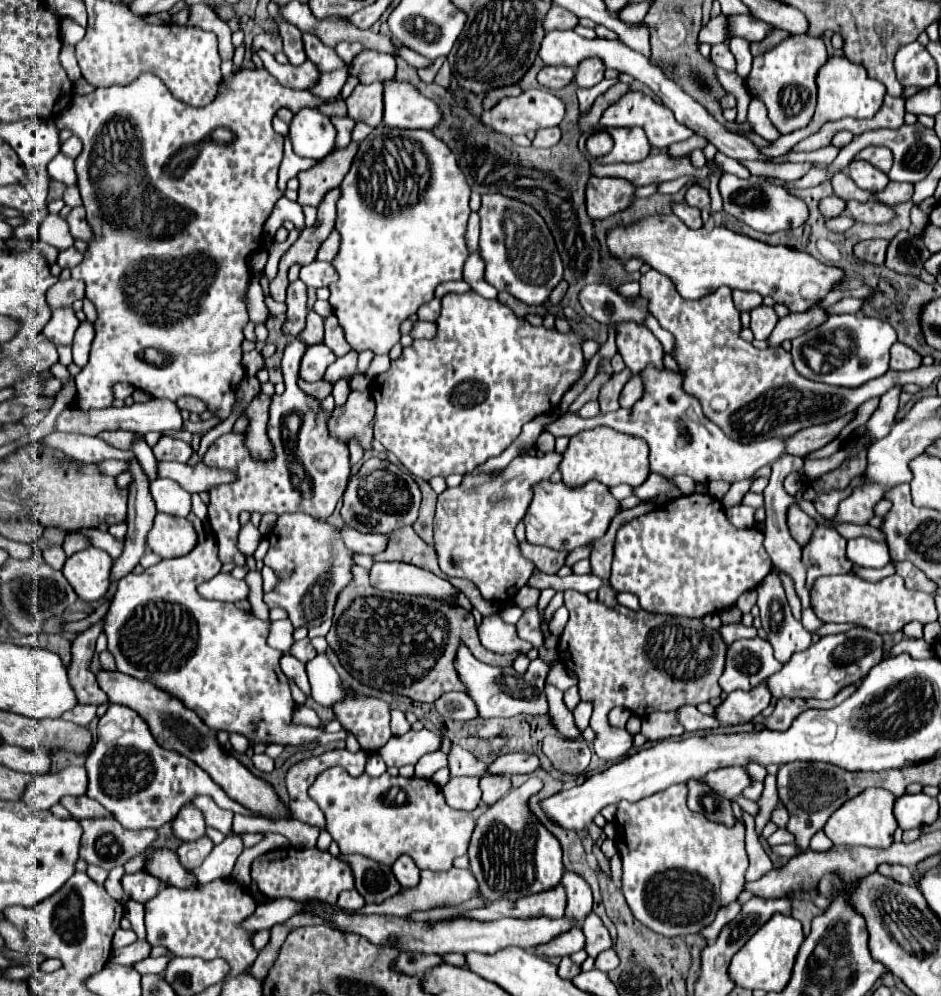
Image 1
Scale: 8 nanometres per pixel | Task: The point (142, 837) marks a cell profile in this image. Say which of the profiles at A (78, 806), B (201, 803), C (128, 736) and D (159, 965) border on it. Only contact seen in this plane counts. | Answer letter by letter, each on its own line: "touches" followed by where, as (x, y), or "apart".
A: touches (95, 818)
B: apart
C: touches (128, 828)
D: apart

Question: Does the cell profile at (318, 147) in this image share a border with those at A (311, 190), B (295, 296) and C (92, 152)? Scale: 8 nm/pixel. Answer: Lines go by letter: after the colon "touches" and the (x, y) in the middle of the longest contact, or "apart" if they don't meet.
A: touches (327, 155)
B: apart
C: touches (305, 107)

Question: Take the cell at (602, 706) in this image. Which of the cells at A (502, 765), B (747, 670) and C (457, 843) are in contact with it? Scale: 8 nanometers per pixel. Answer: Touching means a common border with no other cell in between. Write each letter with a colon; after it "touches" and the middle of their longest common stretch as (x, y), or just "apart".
A: apart
B: touches (723, 669)
C: apart

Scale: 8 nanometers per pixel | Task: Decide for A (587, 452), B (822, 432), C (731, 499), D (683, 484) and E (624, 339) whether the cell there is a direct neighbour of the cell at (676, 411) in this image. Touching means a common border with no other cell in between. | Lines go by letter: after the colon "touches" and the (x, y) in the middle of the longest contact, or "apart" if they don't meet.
A: touches (625, 434)
B: touches (783, 446)
C: touches (742, 479)
D: touches (684, 474)
E: touches (654, 367)

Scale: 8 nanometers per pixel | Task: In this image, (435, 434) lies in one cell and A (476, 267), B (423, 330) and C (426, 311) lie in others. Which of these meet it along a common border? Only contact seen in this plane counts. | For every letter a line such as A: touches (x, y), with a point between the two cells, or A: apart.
A: touches (481, 295)
B: touches (432, 338)
C: touches (440, 311)

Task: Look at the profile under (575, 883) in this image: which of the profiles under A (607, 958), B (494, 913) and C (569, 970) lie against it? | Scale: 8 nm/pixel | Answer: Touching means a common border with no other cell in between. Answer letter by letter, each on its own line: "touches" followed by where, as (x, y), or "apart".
A: apart
B: touches (566, 898)
C: apart

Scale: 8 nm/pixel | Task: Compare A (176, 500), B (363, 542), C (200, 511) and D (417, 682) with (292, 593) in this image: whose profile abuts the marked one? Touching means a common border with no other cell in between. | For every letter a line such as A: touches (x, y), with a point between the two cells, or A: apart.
A: apart
B: touches (345, 543)
C: apart
D: touches (342, 589)

